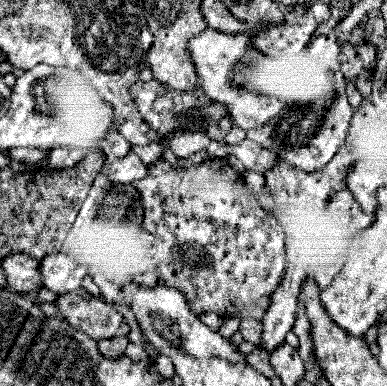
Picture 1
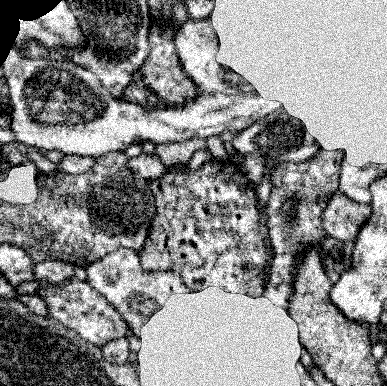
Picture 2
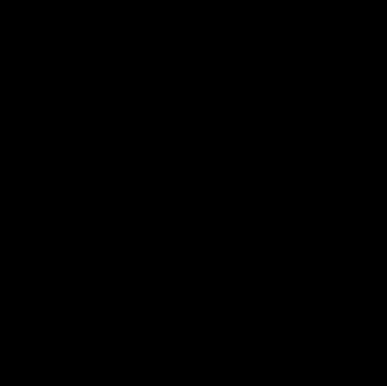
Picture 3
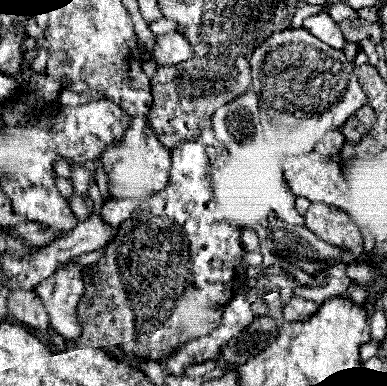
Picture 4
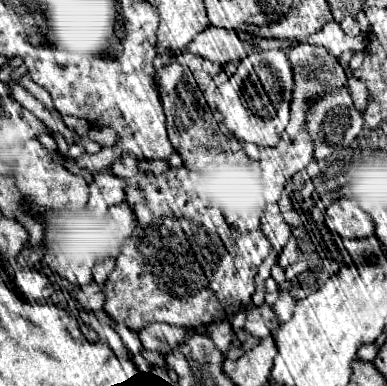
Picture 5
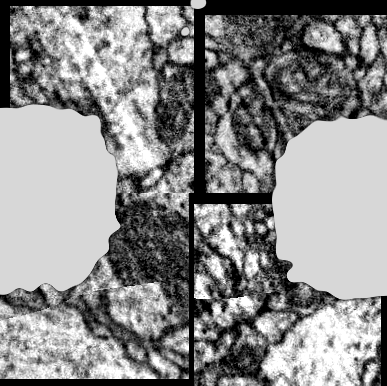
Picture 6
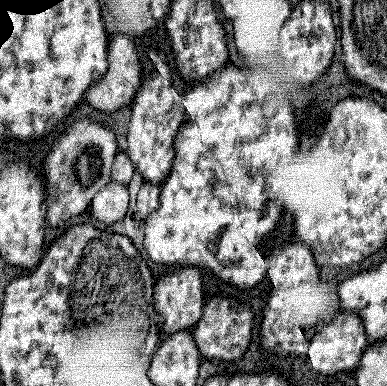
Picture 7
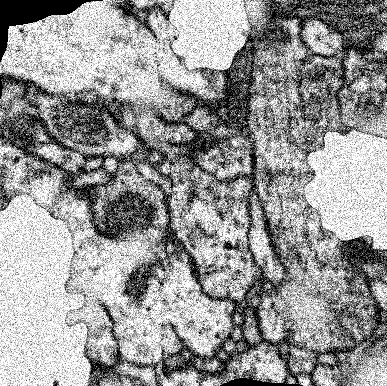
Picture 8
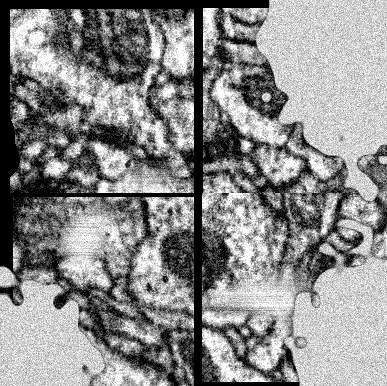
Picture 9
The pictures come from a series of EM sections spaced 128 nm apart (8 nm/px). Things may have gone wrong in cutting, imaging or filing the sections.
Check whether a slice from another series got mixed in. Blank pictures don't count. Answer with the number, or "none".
7

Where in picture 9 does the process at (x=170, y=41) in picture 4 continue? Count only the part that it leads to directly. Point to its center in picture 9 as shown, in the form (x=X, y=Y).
(x=242, y=54)

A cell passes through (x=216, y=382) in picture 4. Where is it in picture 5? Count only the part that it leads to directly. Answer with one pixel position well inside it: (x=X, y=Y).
(x=251, y=371)

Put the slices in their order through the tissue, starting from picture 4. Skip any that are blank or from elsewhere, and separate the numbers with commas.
4, 6, 5, 9, 1, 2, 8

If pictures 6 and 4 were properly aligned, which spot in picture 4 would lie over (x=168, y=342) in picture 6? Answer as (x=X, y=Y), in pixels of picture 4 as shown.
(x=171, y=344)

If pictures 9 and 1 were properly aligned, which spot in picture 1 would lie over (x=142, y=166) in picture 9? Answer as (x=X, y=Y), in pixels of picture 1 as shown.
(x=132, y=158)

